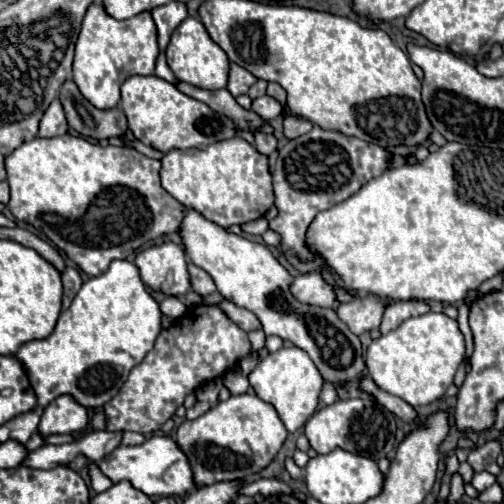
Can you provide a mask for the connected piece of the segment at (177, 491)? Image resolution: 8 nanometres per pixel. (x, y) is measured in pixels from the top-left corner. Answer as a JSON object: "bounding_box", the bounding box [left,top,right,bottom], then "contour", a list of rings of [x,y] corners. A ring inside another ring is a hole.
{"bounding_box":[98,434,196,496],"contour":[[[166,434],[152,436],[140,446],[120,446],[104,460],[100,460],[98,466],[114,484],[120,480],[130,480],[134,488],[148,496],[182,496],[196,488],[188,456],[184,456],[180,446]]]}

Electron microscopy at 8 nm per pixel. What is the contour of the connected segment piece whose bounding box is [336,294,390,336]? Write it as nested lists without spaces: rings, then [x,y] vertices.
[[[370,294],[364,298],[356,298],[348,304],[340,304],[336,314],[354,334],[360,336],[362,332],[370,332],[380,326],[382,312],[388,304],[390,304],[390,300],[376,298],[374,294]]]

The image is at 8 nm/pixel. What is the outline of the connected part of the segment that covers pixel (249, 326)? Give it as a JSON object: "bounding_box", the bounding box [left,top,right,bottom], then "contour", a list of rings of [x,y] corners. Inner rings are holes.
{"bounding_box":[218,300,262,332],"contour":[[[222,300],[222,302],[218,302],[218,308],[234,322],[234,324],[238,324],[242,330],[246,330],[246,332],[250,332],[250,330],[256,330],[256,328],[262,328],[260,326],[260,322],[258,322],[258,318],[250,312],[250,310],[246,310],[246,308],[240,308],[240,306],[236,306],[236,304],[232,304],[230,300]]]}

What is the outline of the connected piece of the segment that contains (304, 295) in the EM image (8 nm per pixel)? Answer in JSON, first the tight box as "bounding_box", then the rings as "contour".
{"bounding_box":[290,272,336,308],"contour":[[[318,272],[296,276],[290,284],[290,292],[302,304],[312,304],[312,306],[322,306],[322,308],[332,306],[332,302],[336,300],[332,286],[328,286]]]}

